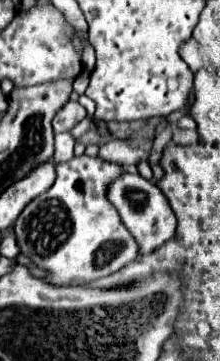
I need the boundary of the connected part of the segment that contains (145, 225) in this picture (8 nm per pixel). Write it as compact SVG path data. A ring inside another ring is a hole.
M123 173L115 181L111 181L107 187L107 199L119 211L125 227L135 235L139 243L139 253L151 253L155 251L155 247L161 247L167 239L175 235L177 221L175 221L175 213L171 211L165 195L161 193L157 185L143 179L139 173L133 173L133 175Z

